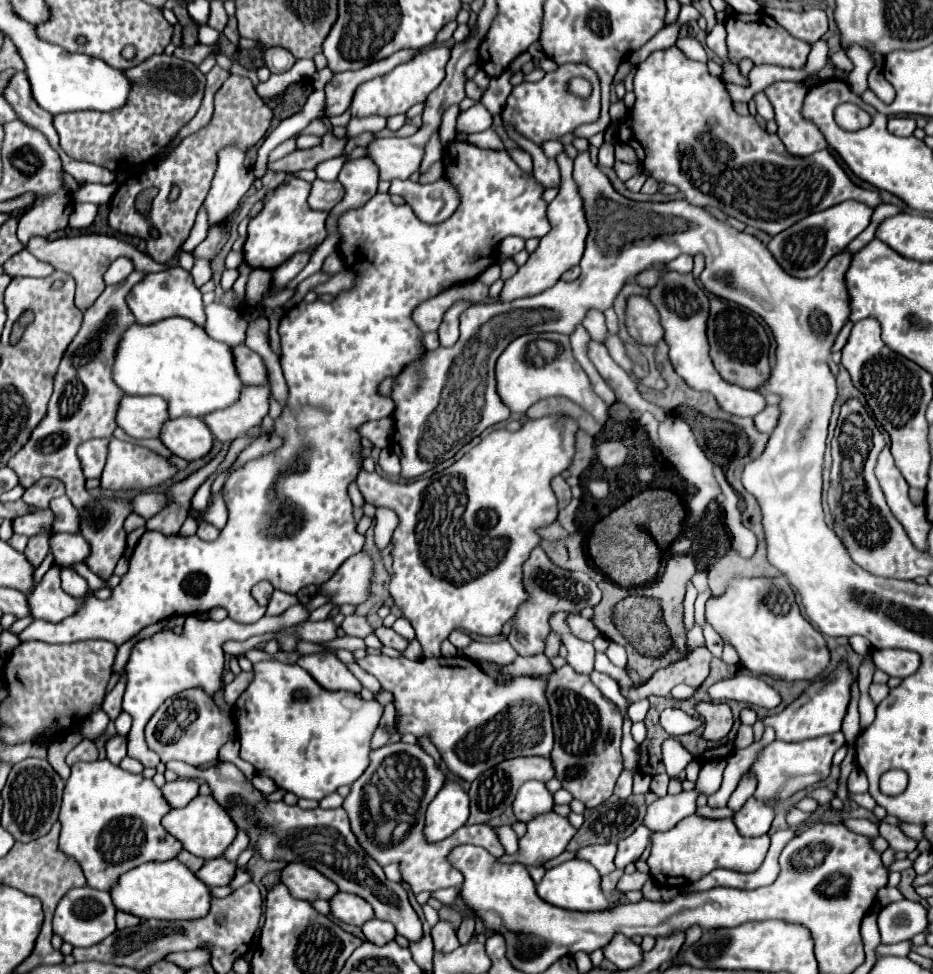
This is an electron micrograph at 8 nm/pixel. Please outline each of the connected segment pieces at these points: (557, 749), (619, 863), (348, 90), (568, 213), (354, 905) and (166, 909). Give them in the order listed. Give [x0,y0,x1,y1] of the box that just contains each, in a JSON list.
[[546,666,624,808],[614,826,650,868],[324,50,416,118],[496,152,588,302],[332,892,374,926],[110,860,212,920]]

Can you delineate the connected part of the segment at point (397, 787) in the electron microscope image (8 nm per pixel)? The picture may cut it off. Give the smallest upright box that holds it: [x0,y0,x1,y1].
[342,742,504,894]

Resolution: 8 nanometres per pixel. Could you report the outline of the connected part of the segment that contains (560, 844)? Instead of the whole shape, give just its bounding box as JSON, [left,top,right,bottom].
[504,810,576,864]

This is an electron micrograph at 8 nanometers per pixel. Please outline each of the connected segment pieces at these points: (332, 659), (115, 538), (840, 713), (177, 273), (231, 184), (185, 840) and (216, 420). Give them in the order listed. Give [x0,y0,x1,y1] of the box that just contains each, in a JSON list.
[[298,652,362,692],[82,500,130,578],[774,666,854,742],[128,266,206,326],[204,144,256,224],[162,796,238,860],[204,386,270,442]]

